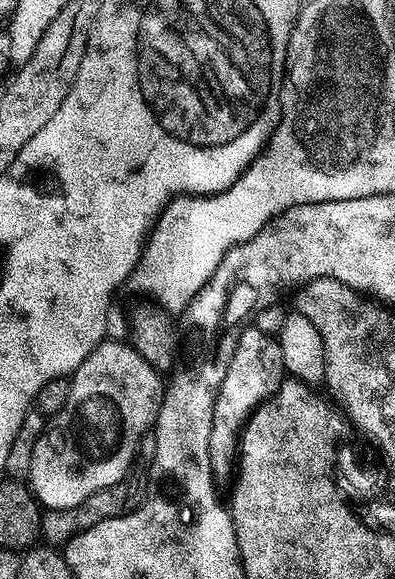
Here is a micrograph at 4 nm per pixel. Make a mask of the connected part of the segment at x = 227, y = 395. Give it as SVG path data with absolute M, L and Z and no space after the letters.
M253 326L243 327L238 333L232 362L228 362L228 370L224 374L224 382L220 382L220 390L216 394L212 410L207 450L210 455L210 470L215 481L231 479L240 451L240 437L247 420L258 409L259 404L263 404L279 388L286 375L284 358L280 354L277 339L271 333L262 333Z

